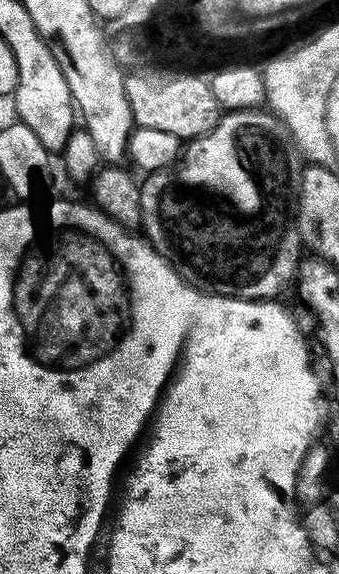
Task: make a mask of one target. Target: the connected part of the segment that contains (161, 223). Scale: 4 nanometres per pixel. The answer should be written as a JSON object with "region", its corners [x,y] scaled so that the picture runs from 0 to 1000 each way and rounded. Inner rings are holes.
{"region":[[[720,186],[720,188],[717,188],[717,192],[711,192],[711,193],[670,193],[670,195],[667,195],[667,197],[658,197],[658,199],[655,199],[655,200],[652,200],[652,204],[649,204],[649,207],[646,207],[646,216],[643,216],[643,218],[637,218],[637,221],[634,221],[634,223],[631,223],[631,225],[625,225],[625,228],[622,228],[622,230],[617,230],[617,232],[614,232],[614,233],[611,233],[611,235],[599,235],[599,237],[593,237],[593,239],[587,239],[587,240],[575,240],[575,242],[566,242],[566,244],[560,244],[560,247],[555,247],[555,249],[552,249],[552,251],[549,251],[549,256],[546,256],[546,261],[543,261],[543,263],[540,263],[540,265],[537,265],[537,270],[534,270],[534,280],[528,280],[528,282],[519,282],[519,284],[516,284],[516,286],[513,286],[513,289],[507,289],[507,291],[504,291],[504,293],[501,293],[501,294],[484,294],[484,296],[466,296],[466,298],[460,298],[460,300],[454,300],[454,301],[445,301],[445,303],[437,303],[437,305],[434,305],[434,307],[431,307],[431,310],[425,310],[425,312],[422,312],[422,314],[419,314],[419,319],[416,319],[416,324],[413,324],[413,328],[410,328],[410,334],[413,334],[413,336],[416,336],[416,364],[419,364],[419,366],[422,366],[422,385],[419,385],[419,390],[416,390],[416,402],[419,402],[419,408],[422,408],[422,409],[425,409],[425,411],[428,411],[428,415],[431,415],[431,418],[434,418],[434,422],[437,422],[437,423],[442,423],[442,425],[445,425],[445,429],[448,429],[448,430],[454,430],[454,434],[457,434],[457,437],[460,437],[460,441],[463,441],[463,443],[469,443],[469,444],[478,444],[478,446],[481,446],[481,451],[484,451],[484,455],[490,455],[490,456],[493,456],[493,460],[496,460],[496,462],[501,462],[501,463],[504,463],[504,465],[507,465],[507,467],[510,467],[510,470],[516,470],[516,474],[519,474],[519,476],[522,476],[522,477],[528,477],[528,479],[531,479],[531,483],[537,483],[537,484],[540,484],[540,486],[543,486],[543,490],[546,490],[546,491],[552,491],[552,493],[558,493],[558,495],[563,495],[563,498],[566,498],[566,500],[581,500],[581,502],[587,502],[587,505],[590,505],[590,507],[619,507],[619,509],[622,509],[622,512],[628,512],[628,514],[661,514],[661,516],[664,516],[664,517],[687,517],[687,519],[690,519],[690,521],[723,521],[723,523],[735,523],[735,521],[770,521],[770,523],[779,523],[779,524],[799,524],[799,523],[808,523],[808,519],[805,519],[805,517],[808,517],[808,514],[823,514],[823,512],[829,512],[829,510],[832,510],[832,507],[835,507],[835,505],[841,505],[841,503],[844,503],[844,500],[847,500],[847,491],[853,491],[853,490],[855,490],[855,486],[858,486],[858,491],[861,491],[861,488],[867,488],[867,486],[870,486],[870,484],[873,484],[873,479],[876,479],[876,474],[879,474],[879,470],[882,470],[882,456],[885,456],[885,453],[888,453],[888,441],[882,441],[882,437],[885,437],[885,439],[888,439],[888,418],[885,418],[885,415],[882,415],[882,394],[879,394],[879,392],[873,392],[873,390],[870,390],[870,369],[873,369],[873,366],[876,366],[876,341],[879,341],[879,336],[882,336],[882,307],[885,307],[885,303],[888,303],[888,282],[885,282],[885,284],[882,284],[882,277],[885,277],[885,279],[888,279],[888,265],[885,265],[885,261],[882,261],[882,258],[879,258],[879,256],[873,256],[873,253],[870,253],[870,240],[867,240],[867,239],[864,239],[864,237],[861,237],[861,235],[858,235],[858,228],[855,228],[855,226],[853,226],[853,223],[850,223],[850,221],[847,221],[847,220],[844,220],[844,218],[838,218],[838,216],[835,216],[835,209],[832,209],[832,207],[826,207],[826,206],[823,206],[823,202],[820,202],[820,200],[814,200],[814,199],[808,199],[808,197],[802,197],[802,195],[799,195],[799,193],[796,193],[796,192],[788,192],[788,190],[755,190],[755,188],[749,188],[749,186]],[[481,326],[507,326],[507,329],[510,329],[510,331],[516,331],[516,333],[519,333],[519,336],[522,336],[522,338],[528,338],[528,341],[522,341],[522,343],[519,343],[519,347],[504,347],[504,348],[499,348],[499,350],[496,350],[496,354],[493,354],[493,347],[490,347],[490,343],[487,343],[487,341],[481,341]]]}

